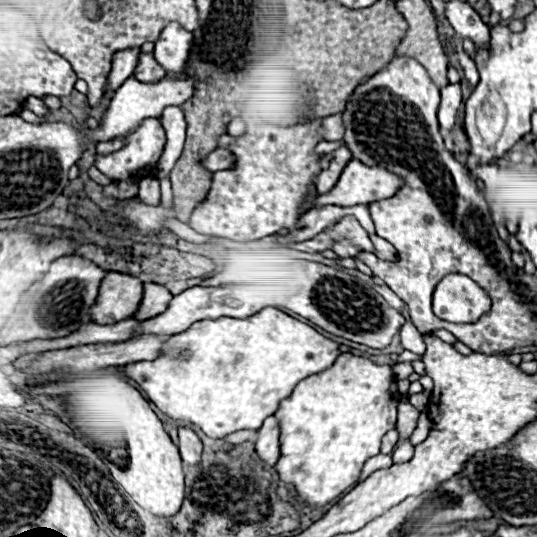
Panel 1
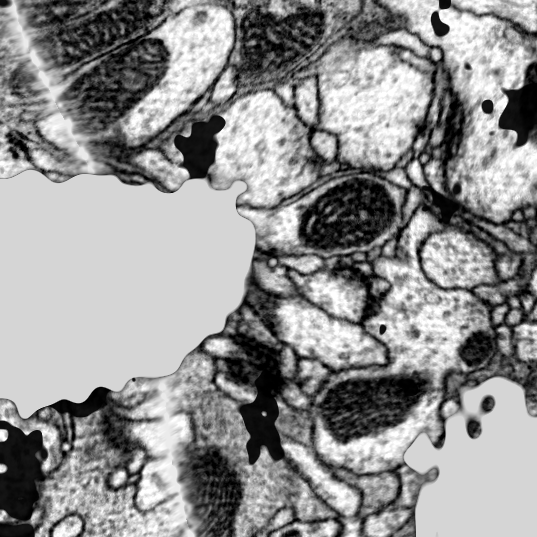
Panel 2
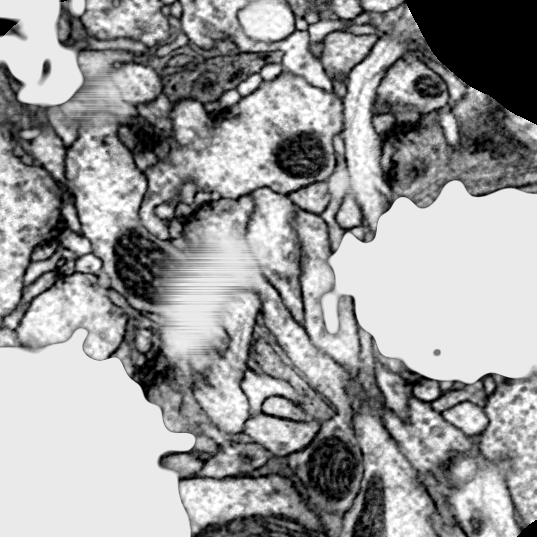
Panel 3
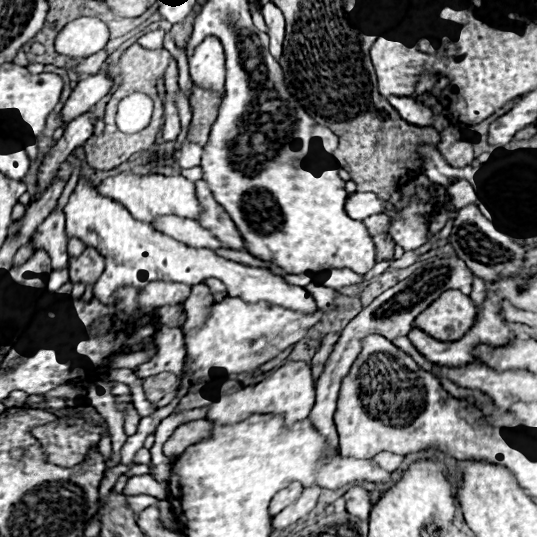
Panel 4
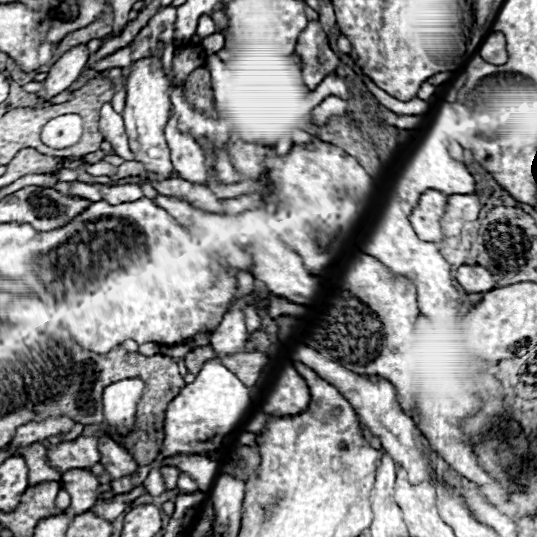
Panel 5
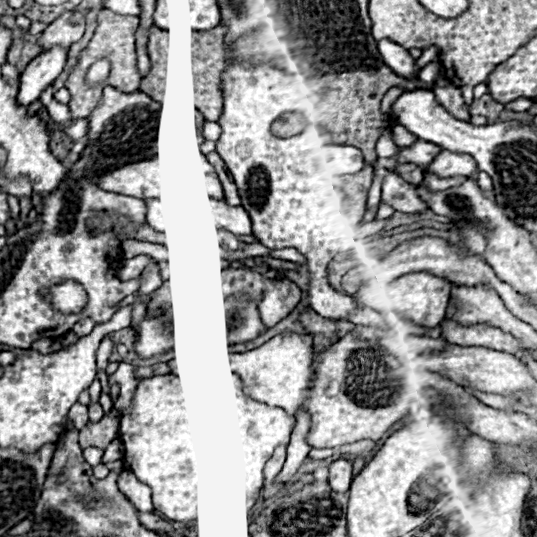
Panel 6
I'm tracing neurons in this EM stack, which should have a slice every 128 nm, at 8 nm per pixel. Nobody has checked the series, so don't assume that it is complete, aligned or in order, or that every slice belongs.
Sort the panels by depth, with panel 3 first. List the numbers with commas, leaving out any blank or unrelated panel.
3, 2, 1, 6, 4, 5

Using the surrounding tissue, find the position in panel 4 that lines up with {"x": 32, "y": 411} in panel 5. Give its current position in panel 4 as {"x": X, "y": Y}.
{"x": 371, "y": 60}

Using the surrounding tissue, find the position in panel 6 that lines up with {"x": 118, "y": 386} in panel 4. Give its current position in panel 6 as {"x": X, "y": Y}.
{"x": 76, "y": 337}

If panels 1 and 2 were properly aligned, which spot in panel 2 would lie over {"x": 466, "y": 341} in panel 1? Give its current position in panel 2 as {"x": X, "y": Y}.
{"x": 463, "y": 224}

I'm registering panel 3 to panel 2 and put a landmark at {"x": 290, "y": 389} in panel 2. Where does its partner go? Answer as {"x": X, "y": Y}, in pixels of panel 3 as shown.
{"x": 327, "y": 195}

